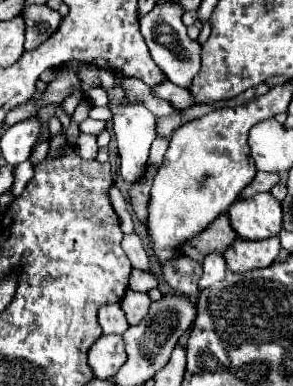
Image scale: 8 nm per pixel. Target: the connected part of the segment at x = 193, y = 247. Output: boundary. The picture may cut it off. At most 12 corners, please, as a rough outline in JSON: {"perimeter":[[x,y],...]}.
{"perimeter":[[228,214],[182,246],[192,260],[224,254],[238,236]]}

